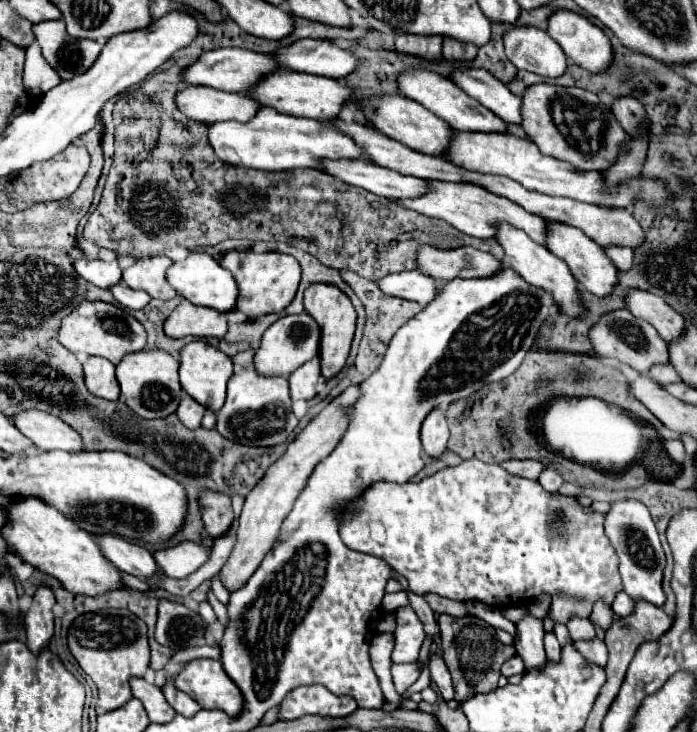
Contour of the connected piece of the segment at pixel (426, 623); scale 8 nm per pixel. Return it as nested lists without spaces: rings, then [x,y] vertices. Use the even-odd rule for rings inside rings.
[[[407,593],[409,595],[409,599],[411,599],[411,607],[415,609],[415,613],[419,615],[419,619],[421,619],[421,623],[423,623],[423,629],[425,629],[425,633],[427,633],[427,637],[431,637],[433,641],[439,637],[439,625],[437,625],[437,621],[435,621],[435,615],[433,615],[433,611],[431,611],[431,607],[427,605],[427,601],[423,599],[423,597],[417,597],[415,593]]]

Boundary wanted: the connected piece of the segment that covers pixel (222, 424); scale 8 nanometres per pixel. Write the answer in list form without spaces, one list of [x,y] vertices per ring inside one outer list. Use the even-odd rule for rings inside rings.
[[[253,367],[235,373],[227,385],[227,401],[217,411],[217,431],[235,443],[253,447],[273,447],[287,441],[297,427],[297,417],[291,411],[289,383],[285,377],[265,377]]]

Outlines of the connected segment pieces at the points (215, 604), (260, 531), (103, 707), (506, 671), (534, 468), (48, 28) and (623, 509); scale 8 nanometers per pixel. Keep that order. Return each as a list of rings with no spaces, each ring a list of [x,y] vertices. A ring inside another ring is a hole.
[[[209,593],[209,605],[213,607],[213,611],[215,611],[217,619],[221,621],[221,625],[227,625],[227,621],[229,621],[229,615],[227,615],[227,607],[225,607],[223,603],[219,603],[219,601],[213,597],[213,593]]]
[[[357,385],[345,389],[339,397],[335,397],[295,437],[295,441],[289,443],[287,453],[283,457],[279,457],[275,461],[275,465],[269,467],[269,471],[265,473],[261,483],[247,495],[245,505],[243,505],[243,513],[241,513],[241,519],[239,519],[239,527],[237,527],[235,547],[233,547],[227,563],[219,571],[219,579],[229,593],[241,589],[249,581],[253,571],[257,571],[263,557],[269,553],[269,547],[273,545],[283,519],[291,511],[291,505],[299,497],[299,493],[305,487],[305,481],[313,473],[315,465],[335,449],[337,441],[341,439],[341,433],[345,433],[345,409],[349,409],[349,405],[353,405],[353,401],[357,401]]]
[[[101,609],[77,617],[67,633],[67,643],[81,669],[97,685],[97,713],[125,705],[133,695],[129,677],[143,677],[149,669],[149,643],[145,623],[127,609]]]
[[[517,655],[511,657],[509,661],[505,661],[501,667],[501,675],[505,675],[505,677],[511,677],[511,675],[517,675],[523,671],[525,671],[525,667],[521,665],[521,657],[517,657]]]
[[[505,461],[505,463],[501,463],[501,467],[505,467],[505,471],[511,471],[513,475],[537,479],[545,465],[541,465],[539,461]]]
[[[61,19],[41,21],[33,25],[33,33],[43,51],[43,57],[63,81],[85,73],[101,53],[101,45],[97,41],[69,37],[65,31],[65,21]]]
[[[619,501],[613,503],[611,511],[605,517],[605,533],[611,539],[617,555],[619,555],[619,573],[623,581],[623,591],[635,599],[635,601],[647,601],[657,607],[665,603],[663,593],[663,571],[665,571],[665,551],[661,547],[655,523],[649,515],[649,509],[641,501]],[[635,537],[635,543],[629,543],[629,539]]]

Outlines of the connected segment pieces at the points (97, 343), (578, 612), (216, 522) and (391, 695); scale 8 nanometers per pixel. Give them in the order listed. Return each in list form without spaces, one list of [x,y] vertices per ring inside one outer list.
[[[81,301],[77,309],[73,309],[63,321],[57,335],[57,341],[69,349],[71,353],[87,353],[87,355],[99,355],[109,359],[111,363],[119,363],[121,357],[133,351],[145,349],[145,329],[143,325],[125,309],[115,307],[111,303],[103,301]]]
[[[553,597],[547,615],[553,623],[567,625],[571,621],[571,617],[587,619],[591,615],[591,609],[593,609],[593,605],[581,605],[579,601],[565,601],[563,597]]]
[[[205,491],[201,495],[201,513],[205,523],[205,533],[211,539],[227,535],[233,523],[233,509],[231,509],[231,497],[225,493],[209,493]]]
[[[379,633],[375,635],[375,639],[371,641],[369,647],[369,657],[371,657],[371,665],[373,671],[377,673],[377,679],[381,683],[381,691],[387,697],[389,705],[401,705],[403,709],[417,710],[417,703],[413,703],[411,699],[403,699],[401,695],[397,695],[393,681],[391,681],[391,651],[395,645],[395,635],[393,633]]]

